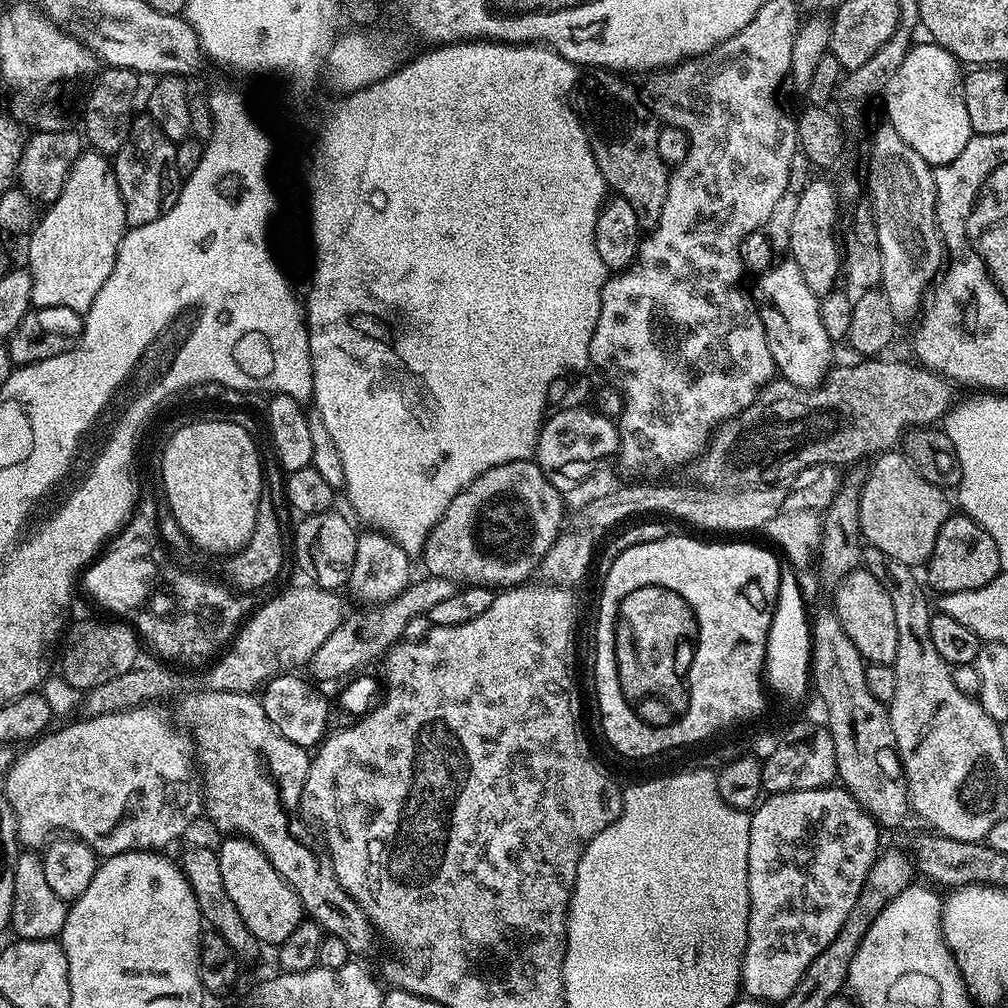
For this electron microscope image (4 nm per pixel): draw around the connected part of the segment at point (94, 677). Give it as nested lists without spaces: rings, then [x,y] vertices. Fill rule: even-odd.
[[[82,618],[78,620],[78,628],[70,634],[62,677],[81,692],[124,674],[127,670],[137,667],[139,663],[141,641],[136,630],[129,623],[120,620],[109,621],[100,622]]]

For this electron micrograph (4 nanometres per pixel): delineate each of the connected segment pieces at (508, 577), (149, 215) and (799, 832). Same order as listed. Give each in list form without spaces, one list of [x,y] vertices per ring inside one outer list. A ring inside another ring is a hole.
[[[535,459],[515,460],[514,462],[506,462],[502,466],[494,466],[490,470],[486,470],[486,474],[482,474],[478,478],[474,478],[474,482],[470,482],[470,486],[462,489],[454,498],[454,502],[450,502],[450,506],[446,510],[446,514],[442,514],[442,518],[434,526],[434,530],[428,536],[428,540],[424,543],[422,549],[422,561],[424,560],[423,571],[430,576],[438,578],[446,578],[447,580],[455,580],[459,585],[466,586],[520,586],[525,583],[524,580],[528,575],[535,573],[539,569],[542,558],[546,554],[546,550],[550,550],[552,543],[556,541],[556,537],[561,535],[562,528],[560,523],[565,523],[566,512],[564,516],[564,500],[562,492],[555,488],[554,485],[547,480],[546,474],[536,464]]]
[[[146,114],[135,117],[126,142],[114,153],[114,171],[128,228],[146,226],[146,222],[165,216],[180,193],[182,177],[176,169],[176,144]]]
[[[829,786],[815,788],[814,790],[798,790],[797,792],[777,792],[768,794],[756,804],[751,813],[750,822],[750,854],[748,855],[748,889],[750,890],[750,914],[748,915],[748,945],[740,971],[740,987],[743,995],[752,997],[753,1000],[763,1001],[768,1006],[778,1006],[802,982],[802,974],[834,942],[834,938],[844,929],[846,918],[850,918],[850,910],[854,910],[854,902],[858,902],[858,894],[866,882],[872,863],[876,861],[880,849],[880,832],[875,820],[858,801],[849,794],[843,786]]]

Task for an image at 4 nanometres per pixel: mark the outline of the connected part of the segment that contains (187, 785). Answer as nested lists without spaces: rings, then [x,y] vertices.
[[[141,706],[128,708],[125,712],[114,714],[102,714],[91,718],[79,718],[73,724],[65,728],[49,731],[39,737],[34,743],[23,749],[24,752],[15,757],[12,767],[8,769],[8,775],[3,777],[2,795],[8,799],[8,805],[16,816],[16,835],[21,845],[36,850],[41,847],[53,834],[71,834],[77,840],[92,847],[92,851],[101,857],[117,856],[123,852],[133,850],[164,850],[171,840],[176,840],[199,816],[202,816],[202,805],[204,803],[204,790],[202,787],[202,776],[198,771],[197,761],[194,759],[194,740],[191,735],[179,732],[172,725],[172,720],[163,712],[160,706]]]

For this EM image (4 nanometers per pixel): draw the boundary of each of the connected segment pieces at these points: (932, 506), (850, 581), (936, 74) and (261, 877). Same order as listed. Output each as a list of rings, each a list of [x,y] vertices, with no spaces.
[[[891,450],[875,457],[876,465],[863,481],[860,489],[860,534],[871,547],[882,550],[890,558],[909,566],[927,565],[930,554],[934,550],[934,542],[938,538],[938,530],[948,521],[950,509],[945,489],[935,488],[914,466],[907,456],[899,451]]]
[[[863,566],[855,568],[835,585],[836,616],[842,622],[842,630],[850,634],[850,642],[858,646],[868,664],[892,664],[898,650],[898,626],[894,626],[894,606],[890,603],[890,594]]]
[[[916,42],[883,90],[882,101],[888,111],[887,123],[898,130],[902,142],[906,142],[910,150],[922,154],[924,161],[930,165],[954,162],[954,158],[966,150],[966,142],[973,138],[970,113],[966,110],[964,97],[964,78],[960,61],[942,46]]]
[[[235,834],[221,840],[224,841],[218,847],[216,857],[222,870],[222,886],[226,886],[230,902],[238,906],[238,914],[242,914],[246,926],[250,926],[250,934],[254,934],[261,945],[279,946],[283,940],[290,938],[294,926],[301,922],[300,900],[256,843]]]

